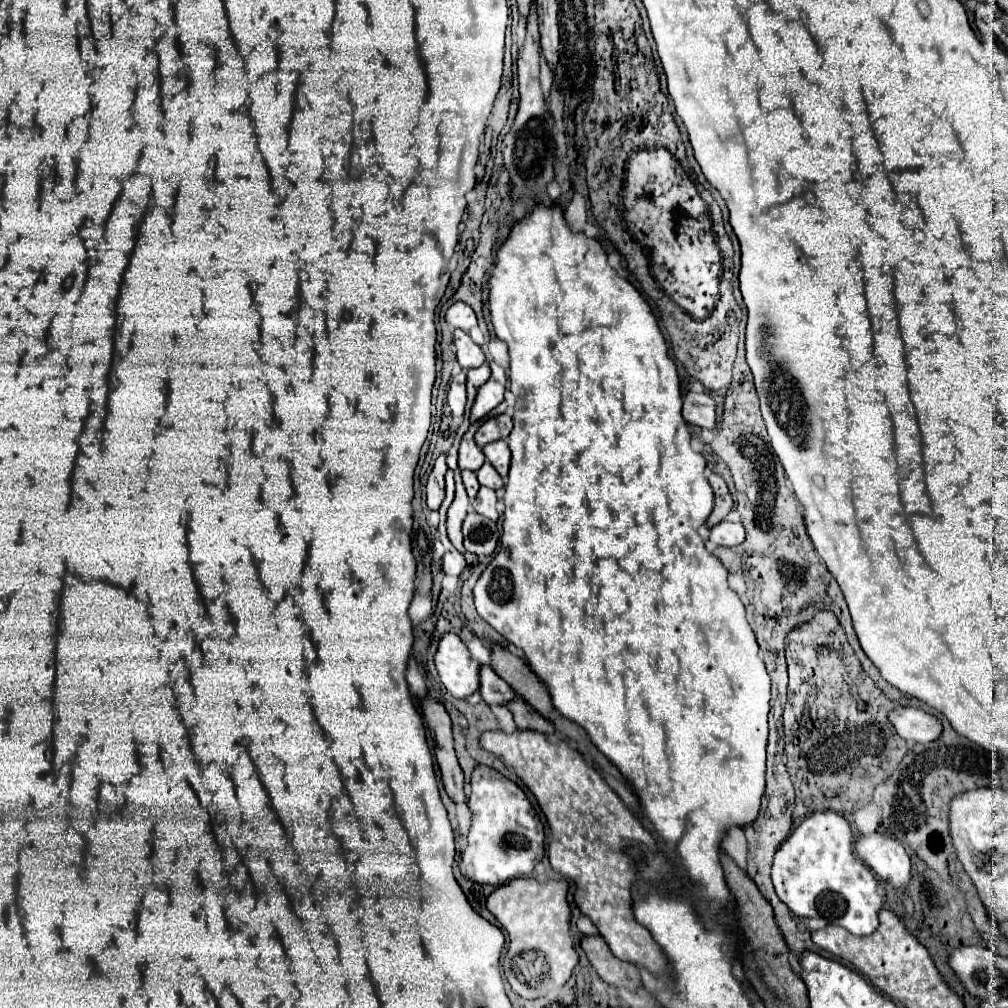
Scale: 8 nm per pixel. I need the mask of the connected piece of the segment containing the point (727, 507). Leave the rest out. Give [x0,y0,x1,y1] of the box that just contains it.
[706,474,734,528]

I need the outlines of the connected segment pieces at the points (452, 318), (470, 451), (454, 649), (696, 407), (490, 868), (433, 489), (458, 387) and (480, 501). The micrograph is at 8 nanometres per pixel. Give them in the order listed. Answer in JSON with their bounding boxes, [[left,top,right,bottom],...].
[[446,302,476,332],[458,420,484,472],[434,632,480,698],[682,392,716,430],[460,766,544,886],[426,454,448,510],[448,372,466,416],[472,486,498,522]]

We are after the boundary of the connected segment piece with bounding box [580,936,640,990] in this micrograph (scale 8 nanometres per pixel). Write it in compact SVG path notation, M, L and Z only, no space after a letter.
M584 936L580 942L582 950L586 952L592 968L598 972L598 976L612 984L612 986L624 986L628 990L640 988L640 974L632 962L618 960L610 948L606 946L602 936Z

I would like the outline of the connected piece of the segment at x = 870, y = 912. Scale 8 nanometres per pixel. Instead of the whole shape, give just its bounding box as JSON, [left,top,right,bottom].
[772,812,884,936]

